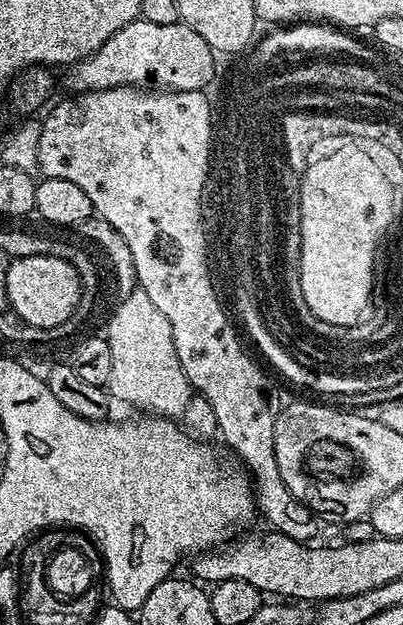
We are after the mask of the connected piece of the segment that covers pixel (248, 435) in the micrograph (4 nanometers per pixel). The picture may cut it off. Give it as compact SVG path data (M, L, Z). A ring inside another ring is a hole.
M110 87L109 89L101 89L100 91L75 93L67 98L71 99L61 100L39 123L39 140L37 141L39 175L44 179L73 181L73 185L78 185L85 193L85 197L89 197L94 214L107 221L125 239L132 253L133 265L136 266L138 286L147 294L149 301L153 301L153 305L157 305L157 309L161 309L161 313L165 313L165 317L173 329L173 345L175 346L177 357L181 361L181 369L185 373L185 377L198 394L200 391L207 398L207 403L211 406L212 413L215 414L215 423L219 426L219 431L223 434L224 441L244 459L242 462L251 476L258 514L260 516L264 515L271 522L268 524L285 537L295 539L298 543L302 544L314 540L311 538L318 533L320 520L311 508L301 501L297 501L297 497L293 497L293 493L289 493L285 481L281 481L281 469L277 469L275 426L277 425L280 408L278 406L275 407L275 387L271 384L270 377L243 352L243 347L239 344L239 335L235 332L234 325L227 320L227 311L223 308L223 303L219 300L218 293L215 292L215 283L211 280L212 268L209 265L187 265L187 283L179 283L179 297L169 297L169 247L167 247L169 239L173 239L173 243L179 243L179 241L181 243L185 243L185 241L189 241L189 243L209 243L208 233L203 232L203 190L207 187L207 170L213 167L213 158L207 153L207 108L210 106L210 102L206 100L201 91L196 91L194 94L178 95L175 91L144 89L142 87Z

